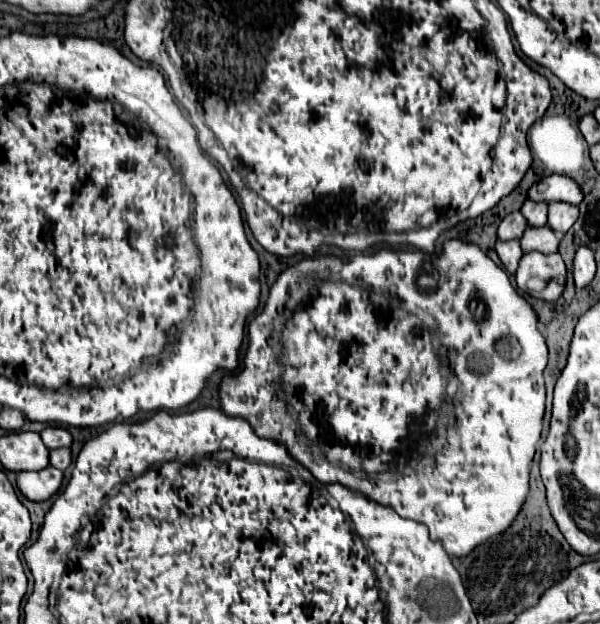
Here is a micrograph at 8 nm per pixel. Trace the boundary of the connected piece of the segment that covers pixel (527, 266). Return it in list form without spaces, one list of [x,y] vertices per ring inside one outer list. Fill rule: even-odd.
[[[527,252],[523,254],[519,268],[515,272],[517,288],[545,302],[553,302],[561,296],[565,288],[565,278],[567,278],[567,270],[559,252],[549,256],[541,256],[539,252]],[[533,280],[543,280],[545,288],[543,290],[531,288]]]

